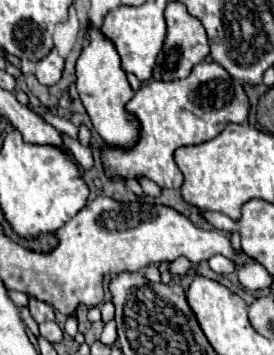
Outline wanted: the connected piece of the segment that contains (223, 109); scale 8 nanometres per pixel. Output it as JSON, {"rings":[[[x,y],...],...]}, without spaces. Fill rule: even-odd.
{"rings":[[[200,62],[192,68],[190,76],[174,82],[150,80],[140,86],[136,96],[126,104],[126,110],[136,116],[140,124],[138,142],[132,148],[102,146],[100,158],[108,178],[150,178],[160,188],[180,188],[182,172],[174,164],[174,150],[180,146],[202,144],[218,136],[226,124],[244,122],[248,118],[248,96],[238,80],[234,80],[220,64]]]}

